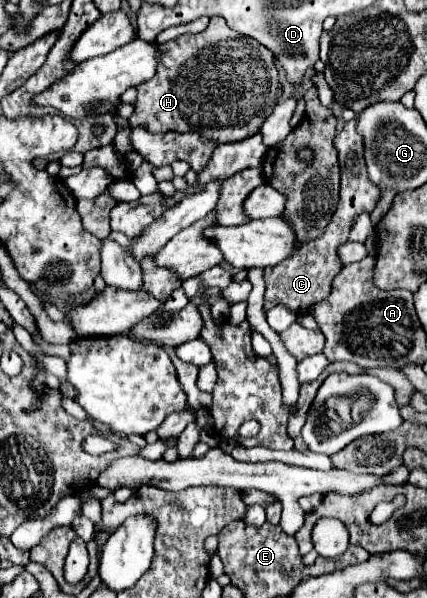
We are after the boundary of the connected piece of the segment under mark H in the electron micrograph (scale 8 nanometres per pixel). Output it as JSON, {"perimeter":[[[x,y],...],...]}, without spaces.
{"perimeter":[[[211,18],[209,26],[201,34],[179,36],[171,42],[161,44],[161,50],[163,54],[157,64],[157,74],[145,84],[137,86],[137,104],[133,116],[129,118],[129,124],[133,128],[145,124],[149,132],[197,130],[201,136],[217,140],[219,144],[237,142],[253,136],[281,98],[281,84],[273,54],[257,40],[231,30],[223,18]]]}

